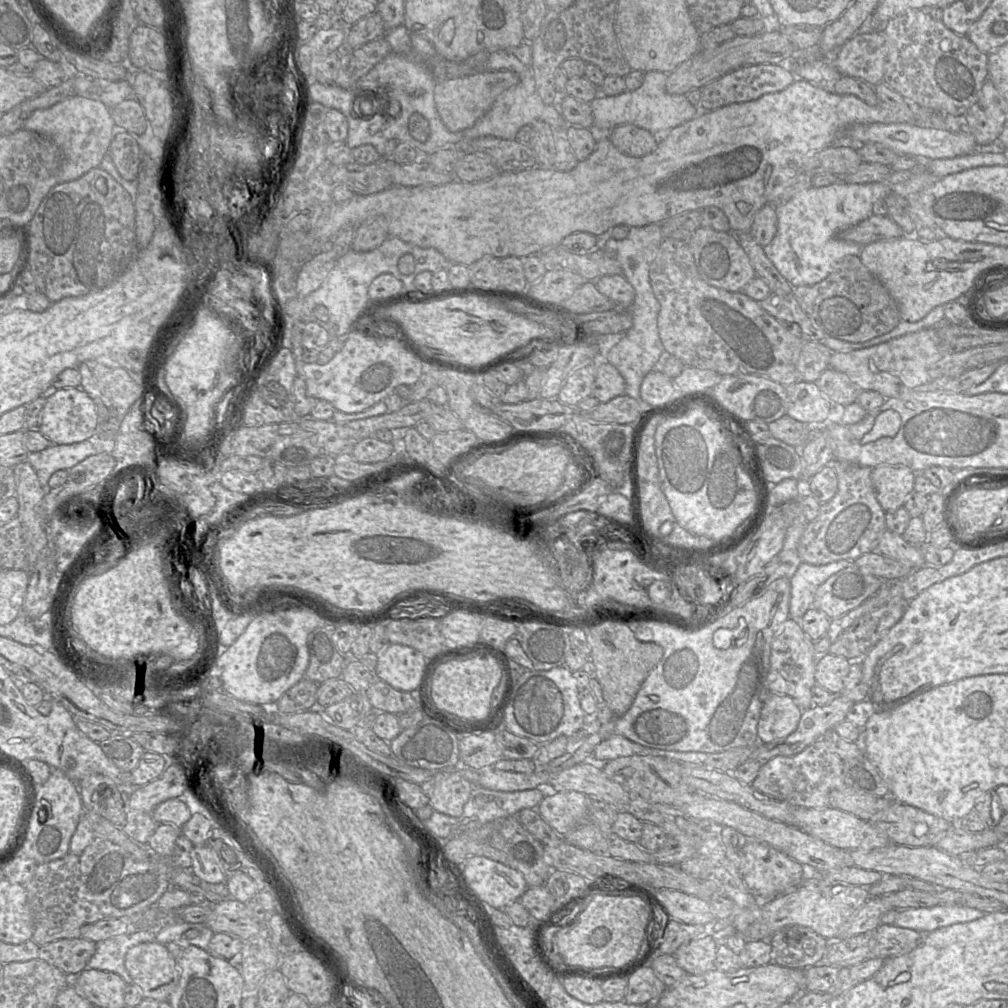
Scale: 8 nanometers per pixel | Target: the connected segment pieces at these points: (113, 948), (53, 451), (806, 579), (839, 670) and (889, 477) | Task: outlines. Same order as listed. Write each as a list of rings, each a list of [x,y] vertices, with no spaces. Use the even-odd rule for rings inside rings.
[[[130,930],[129,933],[113,936],[96,943],[94,955],[88,961],[87,969],[113,972],[121,976],[126,985],[132,978],[125,968],[127,951],[140,943],[156,941],[155,930]]]
[[[84,440],[72,444],[52,444],[42,451],[28,453],[26,461],[36,471],[39,482],[47,493],[50,490],[48,481],[54,472],[69,470],[95,454],[97,453],[92,442]]]
[[[839,560],[825,565],[802,562],[790,578],[790,617],[801,618],[814,605],[818,587],[833,574],[853,565],[853,561],[855,560]]]
[[[830,652],[819,655],[815,667],[816,684],[833,695],[839,695],[843,690],[844,680],[848,675],[851,662],[844,656]]]
[[[879,465],[872,468],[872,482],[876,497],[885,512],[904,506],[907,497],[914,491],[916,473],[905,465]]]

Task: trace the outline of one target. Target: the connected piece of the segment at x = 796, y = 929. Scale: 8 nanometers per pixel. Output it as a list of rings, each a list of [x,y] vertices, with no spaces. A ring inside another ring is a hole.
[[[786,925],[768,940],[773,950],[773,962],[791,969],[807,969],[824,960],[829,941],[810,928],[801,925]]]

